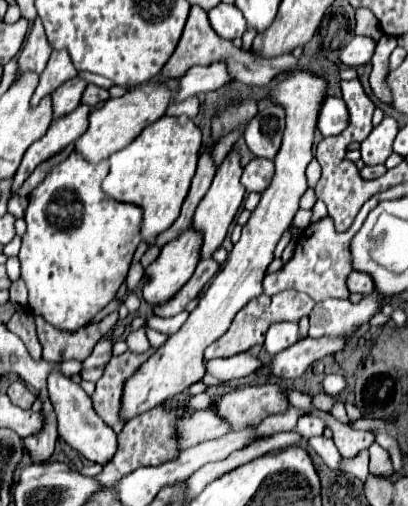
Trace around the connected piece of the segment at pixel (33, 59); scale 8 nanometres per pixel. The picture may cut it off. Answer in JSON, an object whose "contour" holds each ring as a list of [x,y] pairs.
{"contour":[[[36,17],[32,23],[32,29],[30,29],[30,35],[26,37],[24,47],[18,55],[20,73],[24,73],[24,71],[42,73],[50,59],[50,53],[52,53],[52,47],[48,45],[48,39],[44,35],[42,21],[40,21],[40,17]]]}

